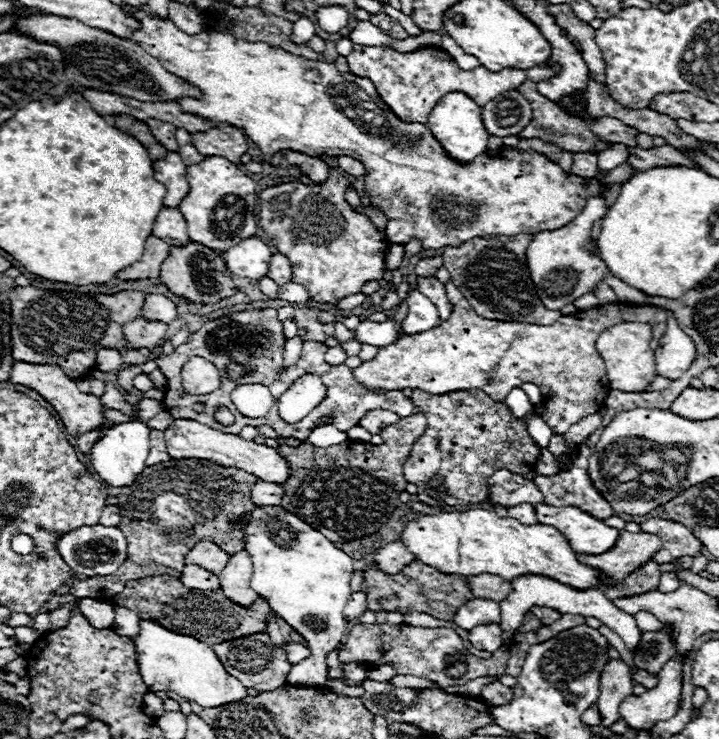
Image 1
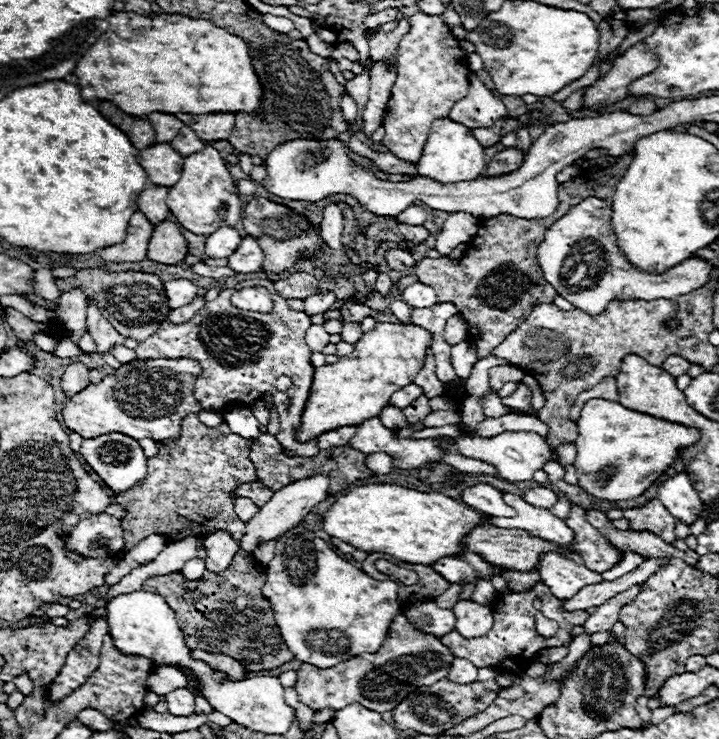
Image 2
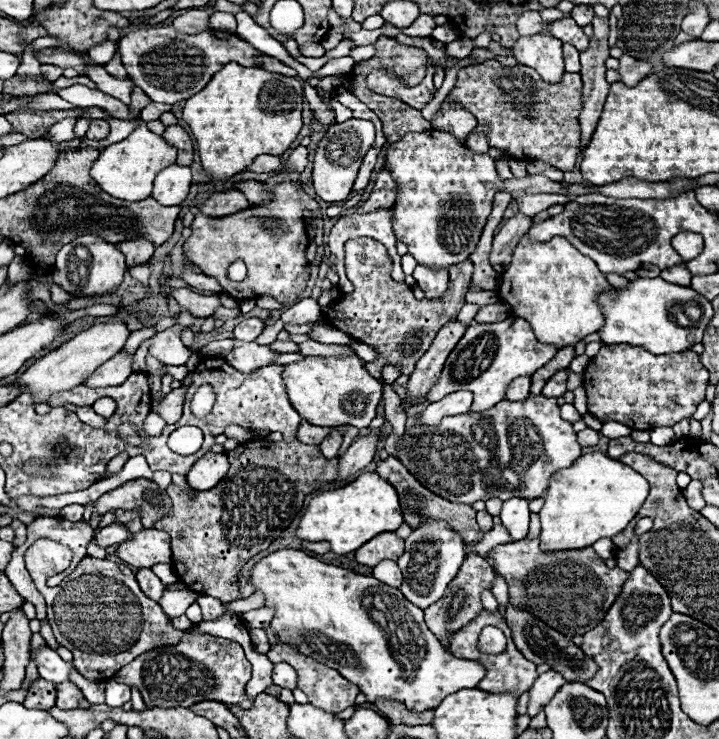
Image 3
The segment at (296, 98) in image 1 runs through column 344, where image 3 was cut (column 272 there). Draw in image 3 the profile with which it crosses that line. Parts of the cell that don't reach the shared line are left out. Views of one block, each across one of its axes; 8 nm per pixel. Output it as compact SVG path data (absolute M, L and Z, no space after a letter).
M230 62L214 74L204 90L186 100L182 118L194 134L198 156L208 178L226 182L246 172L254 158L262 154L282 156L290 148L302 128L302 104L304 94L298 78Z

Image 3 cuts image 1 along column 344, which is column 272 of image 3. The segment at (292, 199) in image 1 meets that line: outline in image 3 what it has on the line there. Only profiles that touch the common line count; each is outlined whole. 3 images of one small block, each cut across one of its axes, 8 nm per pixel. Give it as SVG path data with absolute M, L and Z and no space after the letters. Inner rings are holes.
M270 178L270 182L264 184L276 196L294 196L296 190L296 198L272 198L268 204L252 206L224 218L208 218L198 212L192 222L192 236L184 242L182 262L200 268L206 276L216 278L222 286L222 292L236 300L258 298L266 294L280 300L282 304L292 304L304 290L310 276L310 264L304 256L310 240L306 236L302 210L316 210L320 206L316 200L308 198L308 194L298 192L298 186L292 182L272 182ZM234 260L244 260L248 266L248 278L244 282L226 278L226 268Z

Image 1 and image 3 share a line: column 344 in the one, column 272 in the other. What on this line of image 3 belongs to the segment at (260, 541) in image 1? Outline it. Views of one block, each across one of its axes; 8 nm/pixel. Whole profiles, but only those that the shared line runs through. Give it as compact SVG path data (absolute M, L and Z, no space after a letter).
M278 550L262 558L252 568L252 586L266 596L266 606L274 606L276 614L270 622L274 636L290 640L302 654L338 670L344 678L360 688L368 702L390 698L406 704L408 710L426 712L434 710L446 696L462 690L476 688L486 676L482 662L456 658L442 642L426 628L424 614L418 606L410 604L398 588L386 586L372 576L362 576L346 568L324 564L302 550Z

